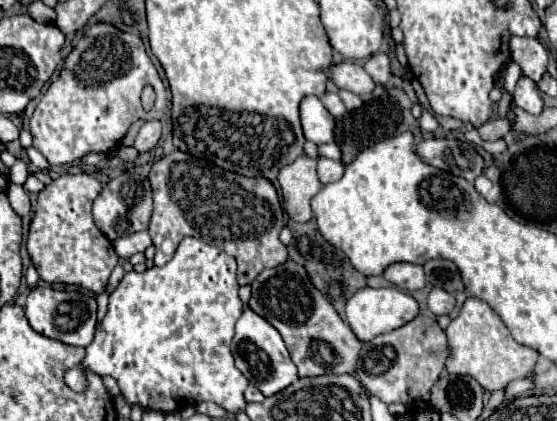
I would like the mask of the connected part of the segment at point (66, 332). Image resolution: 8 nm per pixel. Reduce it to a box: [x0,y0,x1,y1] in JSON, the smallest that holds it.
[24,286,96,346]

